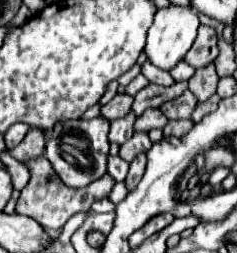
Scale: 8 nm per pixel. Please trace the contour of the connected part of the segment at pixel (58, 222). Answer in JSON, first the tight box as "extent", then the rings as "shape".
{"extent":[17,157,115,231],"shape":[[[45,157],[35,159],[33,163],[27,163],[27,167],[31,169],[29,191],[21,191],[19,201],[17,201],[17,213],[35,219],[41,227],[51,227],[51,229],[57,229],[57,231],[67,223],[67,219],[71,215],[75,215],[79,211],[89,211],[93,201],[107,197],[109,191],[115,185],[109,175],[103,175],[101,179],[97,179],[97,183],[91,183],[89,187],[69,189],[69,187],[65,187],[65,183],[61,183],[61,179],[57,179],[57,175],[53,175],[53,167],[49,167]]]}

